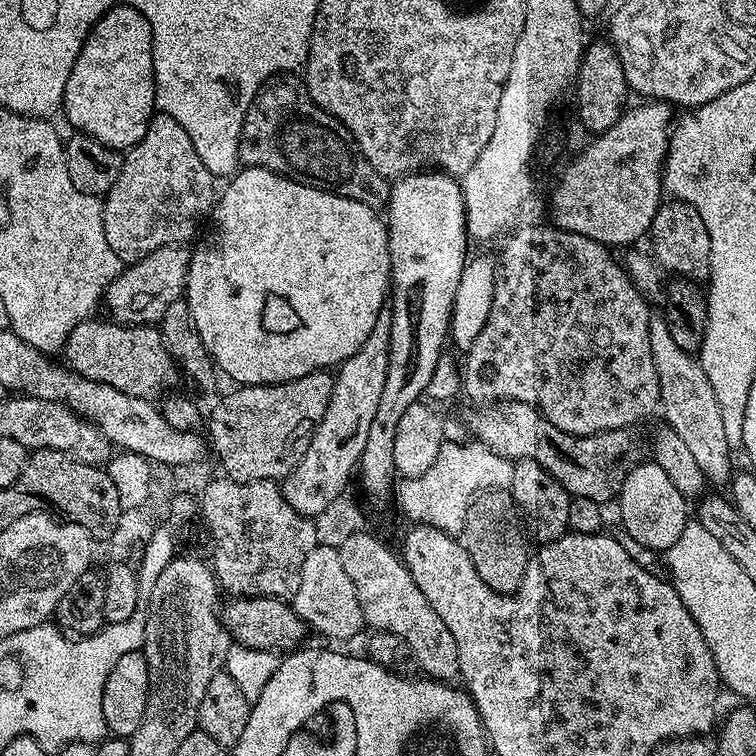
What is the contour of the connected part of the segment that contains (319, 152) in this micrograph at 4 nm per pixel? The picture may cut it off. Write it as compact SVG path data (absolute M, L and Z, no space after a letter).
M269 79L260 91L252 97L252 105L244 110L244 125L240 135L239 163L246 168L265 168L277 172L279 176L290 178L299 184L321 188L339 196L362 202L366 206L380 210L387 205L390 184L385 177L370 166L370 162L356 147L356 141L338 118L334 118L314 98L310 98L307 83L296 80Z

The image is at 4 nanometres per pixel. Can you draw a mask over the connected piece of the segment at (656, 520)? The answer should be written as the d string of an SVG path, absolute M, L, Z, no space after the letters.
M646 460L625 473L616 504L619 505L620 520L627 534L638 545L650 550L668 551L678 542L682 530L690 522L688 498L667 477L666 470L653 460Z

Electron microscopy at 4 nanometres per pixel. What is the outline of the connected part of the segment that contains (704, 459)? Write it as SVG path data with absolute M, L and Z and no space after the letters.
M652 314L648 317L650 330L650 350L654 354L654 370L658 370L660 379L659 411L664 411L663 423L674 430L674 434L682 437L694 462L702 469L707 483L727 485L734 475L732 468L732 452L730 442L726 438L726 430L722 427L722 410L718 410L718 402L714 398L714 390L710 387L710 378L706 378L706 370L702 370L699 359L693 353L682 350L674 342L670 334L670 326L663 315Z

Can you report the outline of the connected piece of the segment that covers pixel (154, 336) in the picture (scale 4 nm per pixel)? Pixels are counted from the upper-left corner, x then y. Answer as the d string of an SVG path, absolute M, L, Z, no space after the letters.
M89 318L76 324L62 349L67 367L79 376L122 390L134 398L152 400L176 384L178 365L162 342L159 327L151 324L120 324L107 319Z

